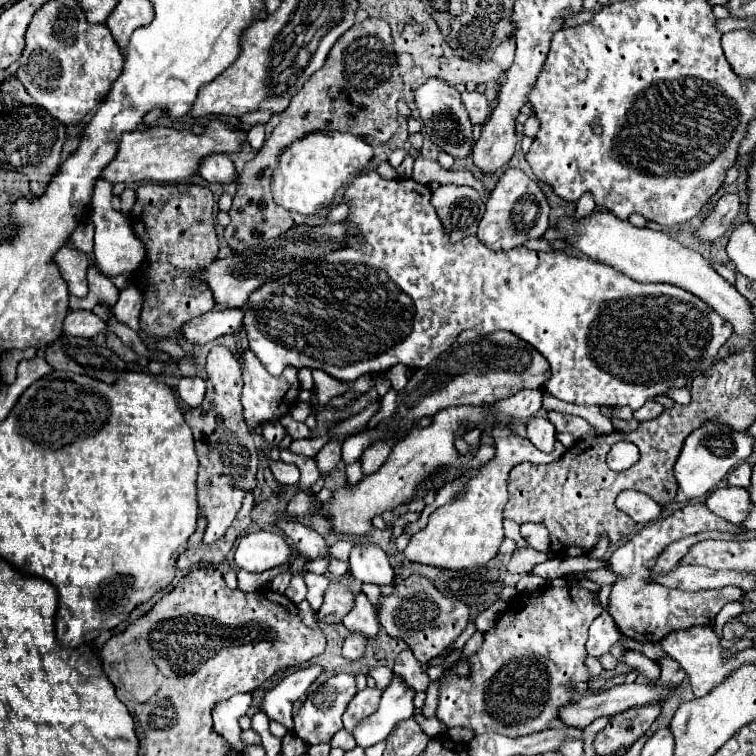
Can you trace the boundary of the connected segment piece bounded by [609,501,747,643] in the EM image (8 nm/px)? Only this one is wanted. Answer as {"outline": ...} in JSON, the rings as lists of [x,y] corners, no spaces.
{"outline":[[[695,501],[673,515],[665,519],[657,519],[655,523],[643,527],[637,531],[625,545],[617,547],[613,555],[609,557],[609,571],[617,575],[617,581],[611,585],[611,595],[609,595],[609,613],[613,621],[617,623],[619,631],[627,639],[635,641],[651,641],[657,643],[661,641],[667,633],[687,629],[691,625],[713,625],[717,613],[721,607],[729,601],[739,601],[743,591],[739,587],[721,587],[721,589],[707,589],[707,591],[681,591],[681,589],[669,589],[665,585],[659,585],[653,581],[653,569],[645,567],[645,563],[655,561],[661,551],[671,545],[673,541],[679,541],[681,537],[693,535],[693,533],[703,533],[703,531],[725,531],[725,533],[743,533],[747,529],[737,527],[733,523],[723,521],[721,517],[715,517],[709,513],[707,505],[703,501]]]}

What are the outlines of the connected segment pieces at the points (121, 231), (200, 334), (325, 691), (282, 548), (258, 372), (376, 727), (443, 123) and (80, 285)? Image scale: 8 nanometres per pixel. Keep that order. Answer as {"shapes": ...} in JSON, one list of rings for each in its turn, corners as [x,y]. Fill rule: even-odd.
{"shapes":[[[[101,177],[95,183],[93,201],[91,201],[91,221],[95,225],[95,249],[93,249],[93,253],[95,253],[99,273],[105,277],[117,277],[121,273],[133,273],[139,267],[139,261],[143,261],[143,245],[139,245],[139,241],[135,241],[135,235],[131,233],[131,225],[127,225],[127,217],[119,211],[113,211],[111,191],[113,191],[113,183],[109,183]]],[[[239,307],[239,309],[213,309],[209,313],[205,313],[203,317],[189,321],[183,327],[185,341],[197,343],[197,345],[211,343],[221,335],[239,331],[243,327],[243,317],[245,317],[243,307]]],[[[339,673],[331,679],[327,679],[317,691],[309,693],[307,699],[303,701],[297,717],[293,717],[295,723],[295,735],[301,737],[307,745],[317,745],[317,743],[329,743],[331,737],[343,729],[341,723],[341,715],[347,707],[347,703],[355,697],[357,687],[355,687],[355,677],[347,675],[347,673]]],[[[257,531],[239,539],[235,549],[235,565],[239,569],[261,573],[281,563],[289,563],[291,547],[279,533]]],[[[243,349],[241,357],[241,371],[243,371],[243,393],[241,393],[241,403],[243,403],[243,417],[249,427],[249,431],[255,431],[255,427],[281,419],[287,415],[295,405],[297,405],[297,395],[299,395],[299,379],[297,379],[297,369],[295,367],[285,367],[285,371],[279,377],[273,377],[265,371],[261,361],[255,357],[251,349]]],[[[393,675],[391,683],[383,689],[379,709],[361,721],[361,725],[355,729],[355,741],[359,747],[369,747],[379,741],[385,741],[389,733],[395,729],[399,721],[405,721],[413,717],[415,705],[415,689],[409,687],[401,675]]],[[[429,77],[421,87],[417,87],[413,91],[413,99],[415,99],[415,105],[419,109],[419,117],[421,117],[423,125],[425,125],[425,129],[433,127],[433,131],[423,131],[423,137],[433,141],[439,149],[453,155],[455,159],[467,157],[471,153],[471,149],[473,149],[473,133],[471,133],[473,127],[469,123],[467,111],[463,109],[459,91],[455,87],[443,83],[437,77]],[[435,119],[439,119],[439,125],[435,125]]],[[[65,245],[63,249],[59,249],[59,253],[55,255],[55,263],[59,265],[61,277],[65,279],[69,293],[75,297],[85,297],[87,295],[87,279],[85,279],[85,271],[87,271],[87,255],[79,249],[73,249],[69,245]]]]}

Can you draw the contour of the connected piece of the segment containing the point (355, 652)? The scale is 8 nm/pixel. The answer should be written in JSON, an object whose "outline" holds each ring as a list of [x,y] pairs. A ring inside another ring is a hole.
{"outline":[[[347,633],[345,643],[343,643],[343,655],[347,659],[361,659],[365,655],[365,647],[367,647],[367,637],[363,633]]]}

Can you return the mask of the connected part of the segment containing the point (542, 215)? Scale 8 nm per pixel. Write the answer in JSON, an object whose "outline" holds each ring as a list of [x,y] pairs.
{"outline":[[[507,169],[485,203],[485,215],[479,221],[477,239],[493,251],[509,251],[529,239],[541,239],[547,227],[549,205],[537,181],[531,181],[521,169]]]}

